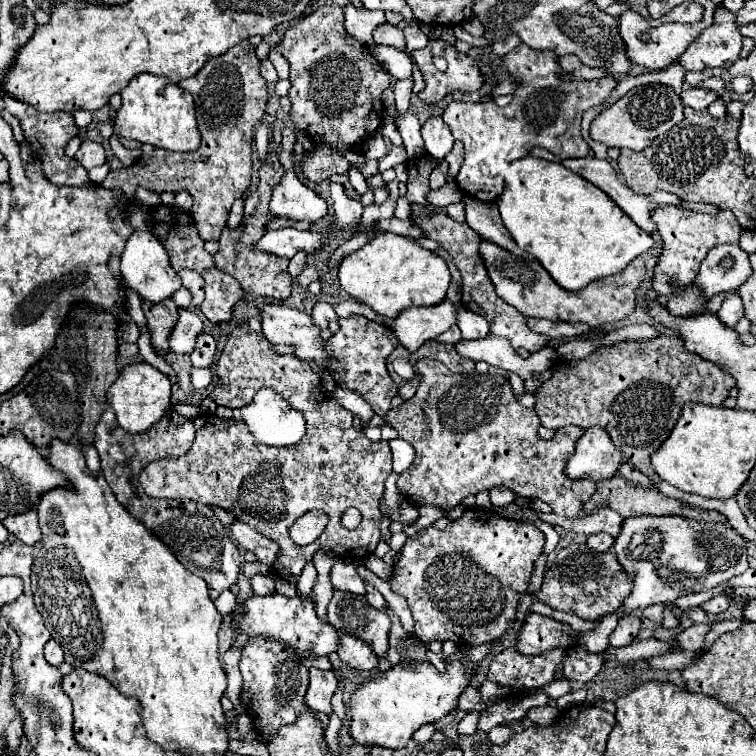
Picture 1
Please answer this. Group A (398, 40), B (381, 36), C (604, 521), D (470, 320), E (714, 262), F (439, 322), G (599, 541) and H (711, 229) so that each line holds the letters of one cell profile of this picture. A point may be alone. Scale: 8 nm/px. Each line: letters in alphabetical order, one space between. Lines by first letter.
A B
C
D
E
F
G
H

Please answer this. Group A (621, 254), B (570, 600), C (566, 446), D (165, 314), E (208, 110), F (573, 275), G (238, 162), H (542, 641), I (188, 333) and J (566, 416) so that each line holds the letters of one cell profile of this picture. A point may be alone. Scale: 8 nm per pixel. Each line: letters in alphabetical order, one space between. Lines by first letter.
A F
B
C
D
E G
H
I
J

